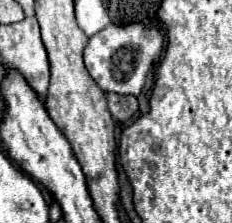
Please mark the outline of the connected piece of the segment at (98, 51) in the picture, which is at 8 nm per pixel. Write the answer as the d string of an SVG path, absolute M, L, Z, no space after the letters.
M131 22L131 24L109 24L99 34L89 38L85 46L85 66L95 82L105 92L133 94L139 96L145 84L145 78L153 62L163 52L163 30L149 22Z

